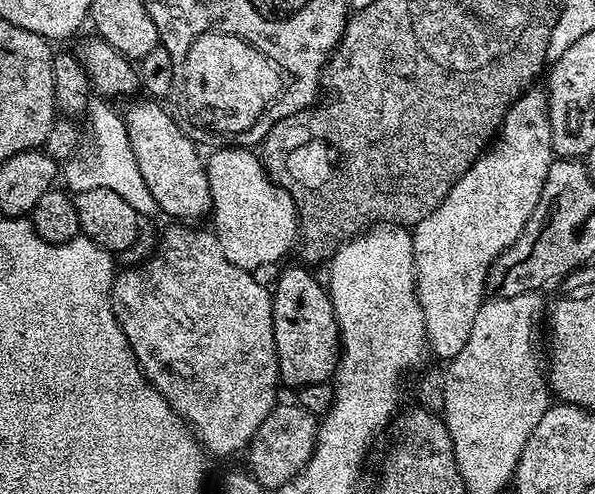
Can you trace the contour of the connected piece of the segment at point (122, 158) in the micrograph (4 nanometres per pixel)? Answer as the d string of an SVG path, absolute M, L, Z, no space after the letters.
M104 98L91 99L88 109L88 117L90 116L88 139L78 155L65 161L64 176L66 172L67 184L65 187L75 193L97 188L116 190L116 194L123 196L143 217L155 215L158 212L158 203L156 198L152 198L148 185L144 183L144 177L140 175L140 166L136 166L123 113L116 112L109 104L111 103Z

